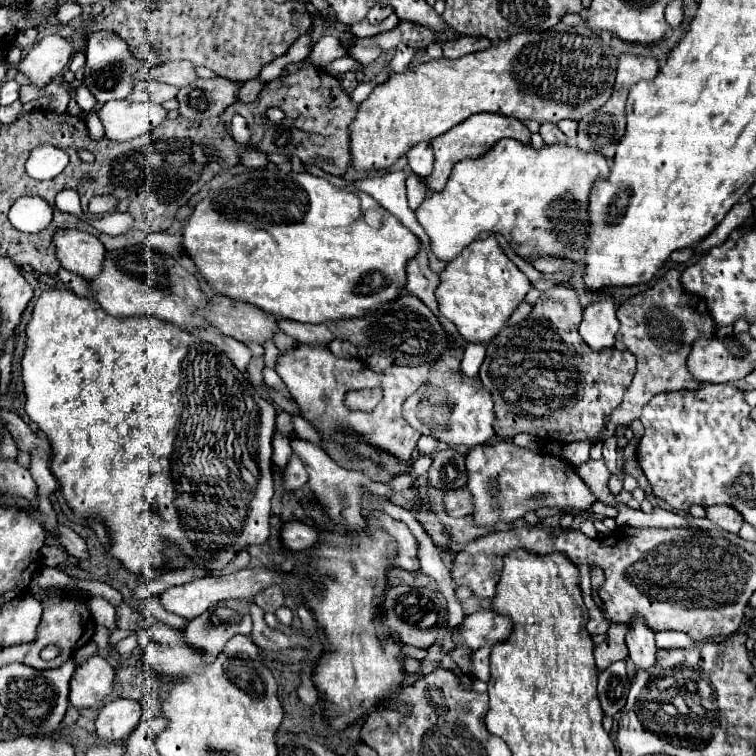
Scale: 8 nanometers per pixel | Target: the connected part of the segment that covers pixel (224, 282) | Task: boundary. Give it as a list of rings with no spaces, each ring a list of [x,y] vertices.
[[[261,167],[249,173],[243,173],[235,177],[239,183],[231,189],[219,189],[219,193],[209,193],[203,201],[197,203],[195,211],[187,219],[185,225],[185,235],[183,235],[183,247],[187,255],[193,259],[197,271],[203,275],[207,283],[213,285],[215,293],[233,297],[237,301],[251,303],[267,313],[273,313],[277,317],[293,319],[293,321],[303,321],[303,323],[321,323],[321,321],[335,321],[335,319],[353,319],[353,317],[363,317],[367,311],[373,311],[381,307],[387,301],[393,301],[399,297],[401,289],[407,285],[407,273],[405,267],[407,263],[417,255],[419,251],[419,239],[401,225],[401,221],[383,209],[373,197],[367,193],[359,193],[355,189],[339,189],[331,185],[329,181],[309,175],[309,173],[295,173],[295,171],[281,171],[275,167]]]

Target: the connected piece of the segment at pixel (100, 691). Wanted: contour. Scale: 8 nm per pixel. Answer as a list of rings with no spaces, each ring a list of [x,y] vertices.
[[[93,655],[79,665],[71,677],[69,703],[77,709],[99,705],[113,691],[115,669],[107,659]]]

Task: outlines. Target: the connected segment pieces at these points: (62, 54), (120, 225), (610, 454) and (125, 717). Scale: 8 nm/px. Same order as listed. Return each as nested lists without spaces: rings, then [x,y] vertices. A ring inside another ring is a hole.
[[[47,35],[13,69],[23,73],[33,87],[43,89],[67,67],[73,53],[75,49],[67,39]]]
[[[115,213],[111,219],[91,219],[91,225],[107,235],[121,235],[131,227],[131,215],[127,213]]]
[[[609,437],[605,443],[603,443],[603,461],[607,465],[607,469],[615,474],[619,479],[623,480],[623,471],[617,469],[617,443],[615,443],[615,437]]]
[[[113,699],[99,709],[95,721],[101,741],[125,741],[141,719],[141,703],[135,699]]]

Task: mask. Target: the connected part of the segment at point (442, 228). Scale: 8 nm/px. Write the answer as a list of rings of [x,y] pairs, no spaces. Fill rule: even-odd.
[[[501,139],[489,153],[485,153],[485,157],[479,157],[479,159],[469,159],[469,161],[461,161],[453,167],[453,173],[449,177],[449,183],[447,187],[441,191],[441,193],[431,193],[431,197],[427,195],[425,201],[421,203],[421,207],[415,211],[417,215],[417,221],[423,225],[423,229],[427,231],[427,235],[431,237],[431,251],[435,253],[437,259],[443,259],[443,261],[451,261],[453,257],[457,257],[463,247],[467,247],[471,241],[475,241],[475,237],[479,233],[493,233],[493,235],[499,235],[509,243],[511,249],[517,249],[521,259],[529,261],[529,259],[537,259],[539,255],[569,255],[573,251],[583,251],[581,245],[581,239],[587,239],[587,197],[589,197],[589,189],[593,185],[593,181],[597,181],[599,177],[607,177],[609,175],[609,165],[605,161],[605,157],[601,153],[595,153],[595,151],[581,151],[579,147],[575,145],[543,145],[541,149],[533,149],[531,145],[523,145],[521,141],[515,141],[515,139]]]

